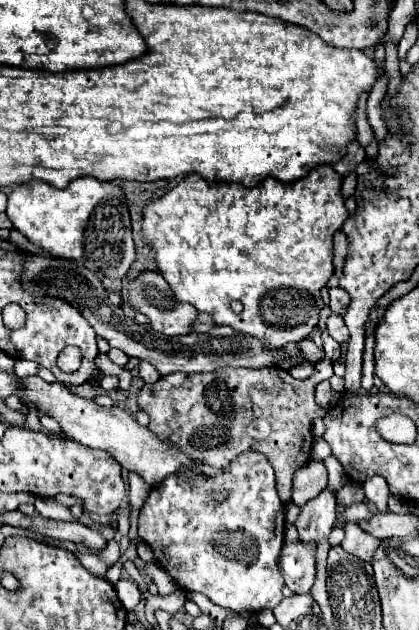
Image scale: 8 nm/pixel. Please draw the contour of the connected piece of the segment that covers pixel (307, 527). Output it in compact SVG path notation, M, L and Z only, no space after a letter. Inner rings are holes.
M324 489L318 497L308 501L302 507L302 513L296 521L296 529L300 533L300 541L320 545L330 537L336 525L336 495Z

